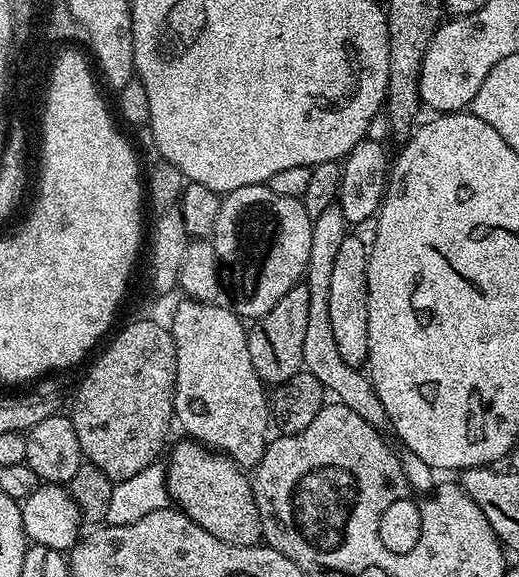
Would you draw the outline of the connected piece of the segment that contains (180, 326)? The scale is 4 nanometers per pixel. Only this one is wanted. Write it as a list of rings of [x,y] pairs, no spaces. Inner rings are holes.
[[[184,299],[182,303],[169,321],[171,337],[177,350],[174,419],[196,444],[223,453],[244,470],[254,469],[269,443],[269,392],[253,370],[244,321],[230,307],[222,308],[219,302],[202,304],[200,300]]]

